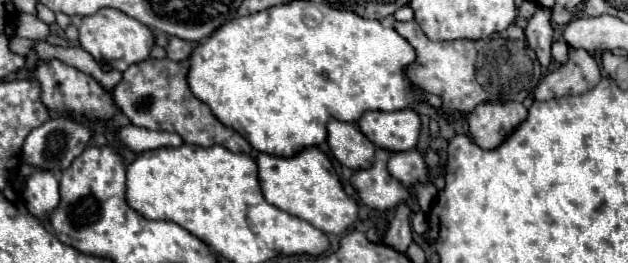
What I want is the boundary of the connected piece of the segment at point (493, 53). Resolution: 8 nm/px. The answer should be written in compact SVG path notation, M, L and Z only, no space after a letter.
M416 21L394 23L394 29L418 53L416 61L406 69L408 79L442 99L442 111L448 115L448 121L454 121L454 111L468 115L484 101L522 101L540 81L540 63L524 39L524 29L518 25L478 41L430 41Z

